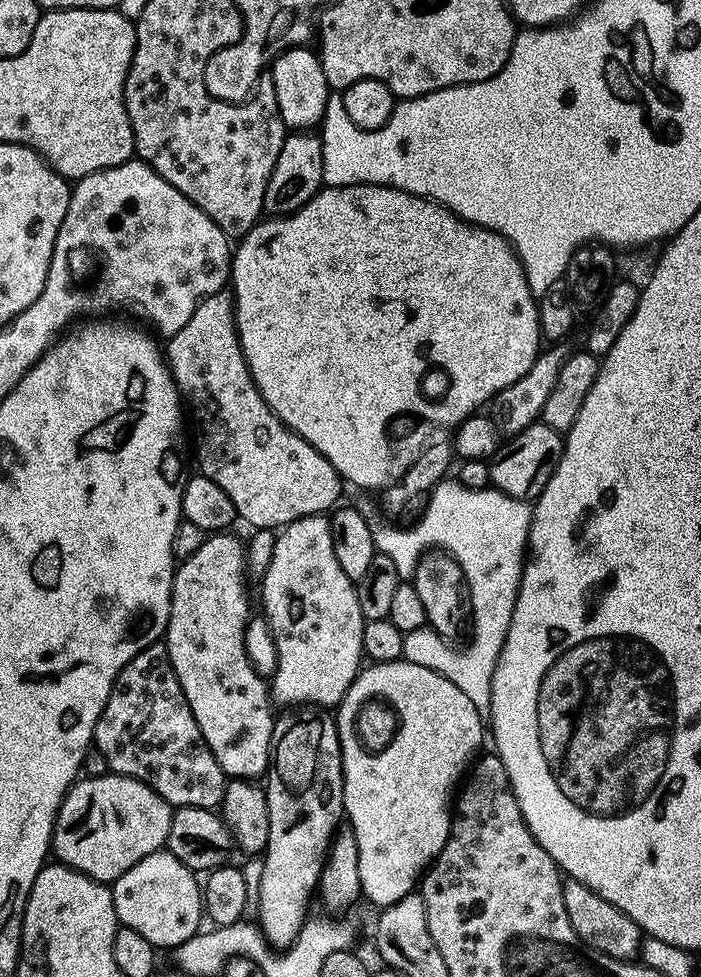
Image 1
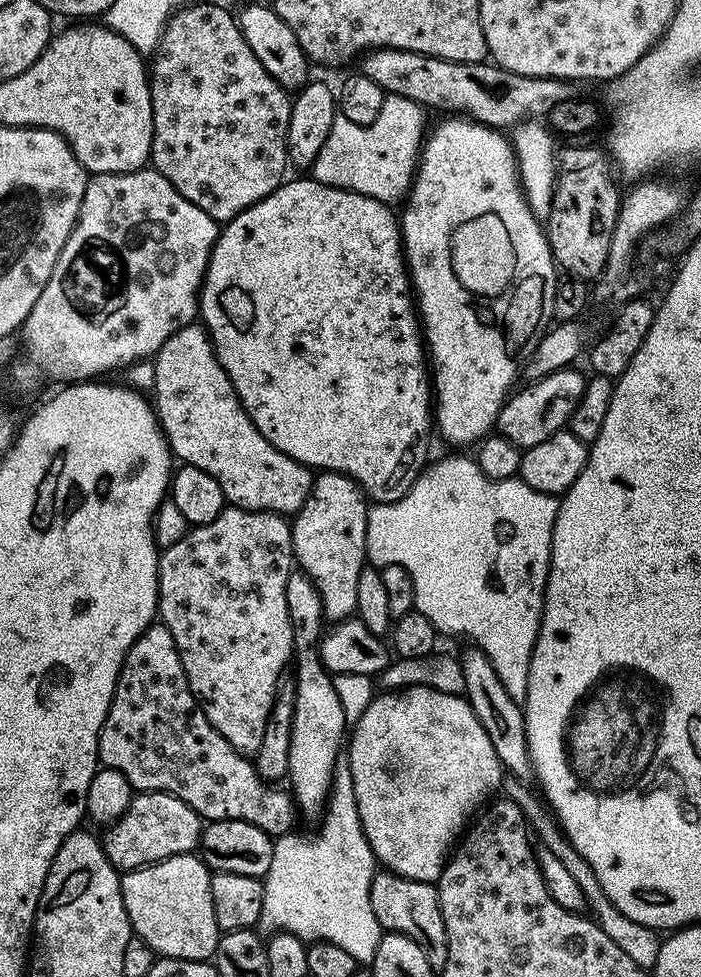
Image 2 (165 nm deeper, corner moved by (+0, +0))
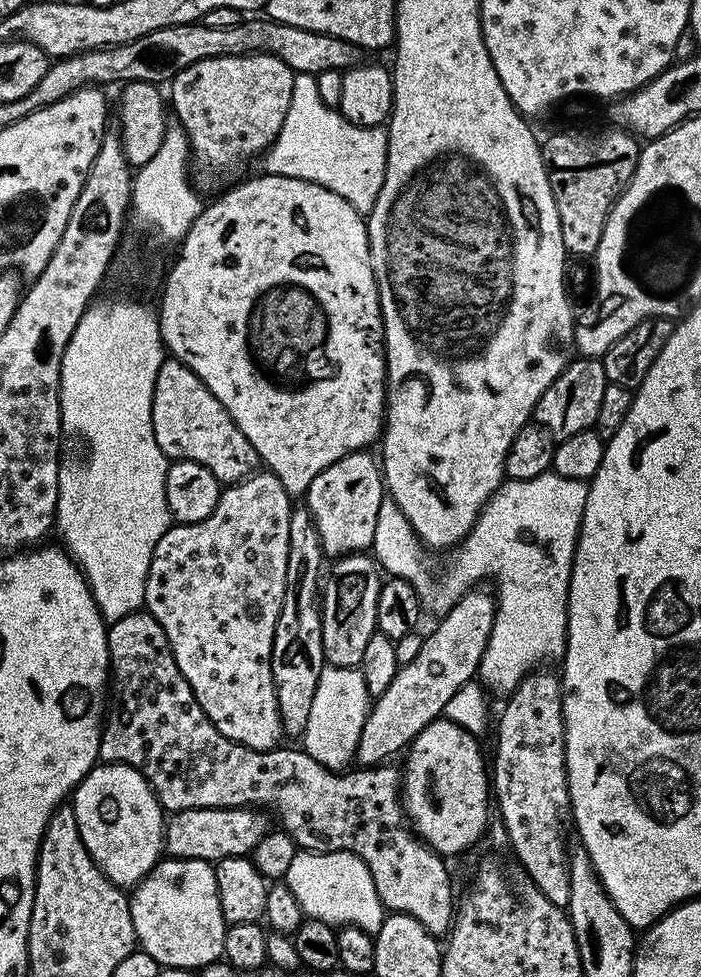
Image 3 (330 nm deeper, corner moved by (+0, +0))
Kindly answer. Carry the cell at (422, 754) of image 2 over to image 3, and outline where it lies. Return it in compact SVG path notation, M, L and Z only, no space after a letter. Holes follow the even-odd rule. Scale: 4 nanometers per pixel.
M447 718L431 720L431 722L414 737L411 744L409 744L406 749L406 755L403 757L403 759L405 758L404 764L402 763L402 803L404 805L404 811L416 835L419 836L429 848L434 849L438 855L445 858L456 856L459 852L466 851L471 844L478 843L480 835L482 835L483 832L485 835L486 829L490 824L490 815L488 816L488 804L490 808L490 776L486 771L486 766L484 770L484 756L480 753L480 744L467 732L468 730L465 725L455 724L452 720Z

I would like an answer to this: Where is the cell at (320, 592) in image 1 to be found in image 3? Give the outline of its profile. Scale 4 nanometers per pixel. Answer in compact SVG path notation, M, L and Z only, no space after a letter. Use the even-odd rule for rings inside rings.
M367 451L351 452L346 458L334 462L334 466L326 466L322 474L310 482L306 493L306 507L314 518L314 526L318 530L318 538L324 547L325 557L339 558L353 554L364 554L371 549L374 542L374 526L378 526L378 510L386 503L386 485L381 465Z

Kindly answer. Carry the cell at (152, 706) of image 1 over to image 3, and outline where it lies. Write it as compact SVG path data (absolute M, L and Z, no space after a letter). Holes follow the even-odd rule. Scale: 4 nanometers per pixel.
M147 610L131 612L122 618L111 621L107 629L108 634L108 667L110 669L110 695L106 700L106 715L102 721L102 731L100 733L100 760L105 764L125 764L134 770L138 770L146 778L148 785L152 787L152 792L160 799L160 807L165 813L175 814L185 812L186 810L198 810L199 808L255 808L257 810L267 810L273 817L280 819L279 827L287 832L288 837L295 842L297 849L306 852L325 851L326 844L324 840L332 840L331 847L336 850L353 852L370 870L370 878L374 878L374 890L378 890L378 898L384 903L385 909L389 913L401 912L426 926L426 930L437 938L447 937L452 930L454 919L454 900L452 904L452 876L448 873L445 857L440 856L432 848L429 848L419 836L416 835L402 803L402 772L399 767L388 768L392 766L364 766L359 770L361 772L352 772L353 770L344 770L337 774L321 766L310 754L304 751L303 747L284 748L277 746L271 752L259 752L250 750L246 746L236 744L230 738L222 735L215 726L206 718L202 706L194 698L190 690L190 682L178 670L178 662L174 662L174 654L170 650L170 642L158 626L158 622Z

